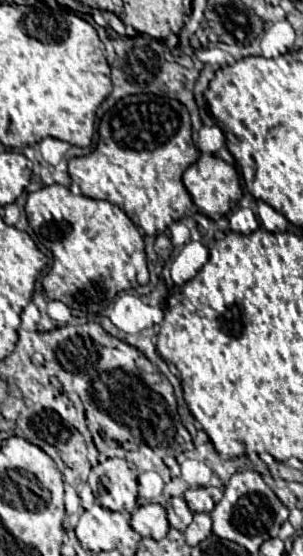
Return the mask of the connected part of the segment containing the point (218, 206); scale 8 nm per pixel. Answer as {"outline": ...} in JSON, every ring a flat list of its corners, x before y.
{"outline":[[200,155,198,161,186,169,182,181,188,193,192,195,196,207,210,219,220,219,228,215,232,209,238,207,238,201,242,199,242,189,240,189,240,179,236,169,216,155]]}

